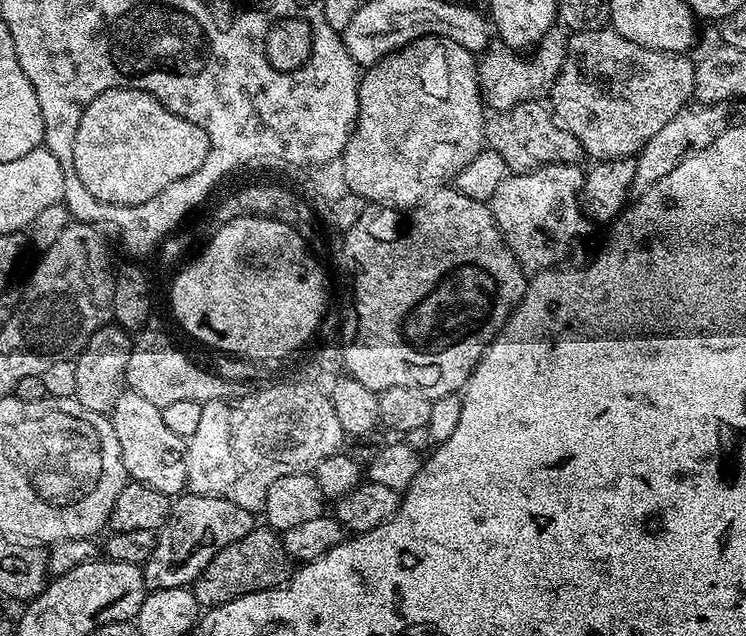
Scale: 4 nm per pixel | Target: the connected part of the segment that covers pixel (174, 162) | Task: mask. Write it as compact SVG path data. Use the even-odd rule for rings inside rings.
M111 88L90 102L79 119L71 169L87 192L113 207L147 204L174 181L188 177L205 162L209 135L200 126L174 114L156 96L141 88Z

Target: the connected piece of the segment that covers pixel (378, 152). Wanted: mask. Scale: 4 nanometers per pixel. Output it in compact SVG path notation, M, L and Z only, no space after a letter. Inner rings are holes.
M420 36L381 57L379 63L364 73L358 80L360 112L356 116L356 127L340 157L342 166L346 166L346 186L360 190L360 196L376 196L376 206L380 205L380 198L404 200L402 178L416 176L414 172L423 178L424 172L434 172L432 168L436 168L436 177L444 182L454 178L470 158L484 151L486 104L480 90L478 60L462 45L442 36Z

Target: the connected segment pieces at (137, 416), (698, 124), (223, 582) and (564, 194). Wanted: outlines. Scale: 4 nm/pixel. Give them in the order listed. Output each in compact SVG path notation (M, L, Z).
M126 390L118 398L118 402L114 402L110 419L114 434L118 434L118 446L122 446L122 462L129 477L135 483L145 484L175 498L186 488L186 440L166 427L160 410L161 408L154 406L154 402L142 398L142 394Z
M692 102L687 108L674 114L674 118L670 118L670 122L666 122L666 126L662 126L662 130L658 130L658 134L654 134L654 138L650 138L650 142L646 142L646 146L641 148L635 157L632 192L639 194L650 190L650 186L654 186L654 182L666 178L666 174L670 174L670 170L674 170L674 166L682 163L684 157L693 150L704 148L710 142L718 139L730 127L728 108L727 103Z
M257 526L238 542L230 542L198 574L195 584L191 585L192 593L201 609L216 608L240 596L251 592L261 592L267 588L277 588L285 584L294 571L294 561L286 554L283 539L267 526Z
M579 163L542 164L529 172L509 174L487 201L497 230L504 235L525 273L535 274L563 265L572 243L590 225L587 215L580 216L581 201L575 200L584 190L585 169L580 167Z

